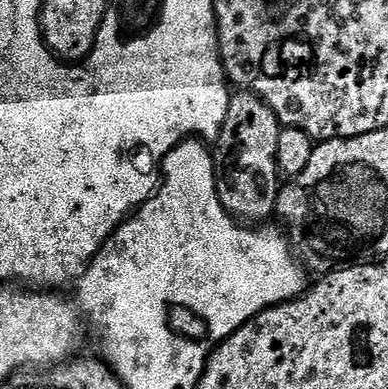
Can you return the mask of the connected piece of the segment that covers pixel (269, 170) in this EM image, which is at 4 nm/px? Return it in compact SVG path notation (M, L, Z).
M244 91L230 96L227 119L223 119L221 134L217 136L212 150L213 170L223 207L242 223L265 223L270 220L269 216L274 216L277 195L283 184L277 168L282 128L275 111L271 111L261 97Z

